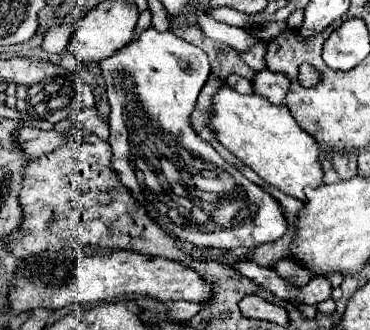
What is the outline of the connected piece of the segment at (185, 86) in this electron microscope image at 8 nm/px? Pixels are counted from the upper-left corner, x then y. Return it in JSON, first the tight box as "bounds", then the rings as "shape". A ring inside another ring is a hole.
{"bounds":[100,28,288,254],"shape":[[[146,28],[144,32],[140,32],[140,36],[132,42],[128,42],[124,48],[120,48],[116,54],[100,60],[100,74],[106,82],[106,98],[110,104],[110,146],[112,146],[112,168],[118,172],[120,182],[134,194],[134,198],[138,198],[138,202],[146,208],[148,216],[160,224],[160,228],[164,228],[164,232],[168,232],[174,238],[186,240],[198,248],[208,248],[214,254],[224,254],[236,248],[258,248],[262,244],[274,242],[278,238],[284,236],[284,232],[288,230],[288,222],[284,218],[282,206],[280,202],[270,196],[266,190],[262,190],[260,186],[252,184],[250,180],[242,178],[234,168],[230,168],[228,162],[222,160],[222,156],[206,142],[200,138],[200,134],[192,128],[190,124],[190,114],[194,110],[196,98],[204,86],[204,82],[208,80],[210,74],[210,64],[208,64],[208,56],[204,50],[200,50],[198,46],[178,38],[172,32],[156,32],[156,28]],[[166,166],[208,166],[204,170],[220,170],[220,172],[230,172],[236,180],[236,184],[244,190],[244,208],[238,212],[238,216],[232,218],[228,228],[220,228],[220,226],[212,226],[206,222],[206,226],[200,226],[200,220],[196,220],[196,216],[190,216],[190,198],[178,198],[178,194],[172,188],[172,182],[166,178],[164,170]]]}

